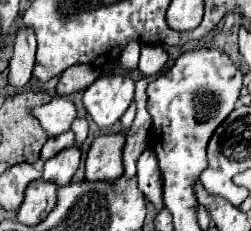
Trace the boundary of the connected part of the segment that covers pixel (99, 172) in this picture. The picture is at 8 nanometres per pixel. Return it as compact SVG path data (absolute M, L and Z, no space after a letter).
M108 133L94 139L86 157L86 179L88 181L116 181L124 175L122 149L126 135Z

